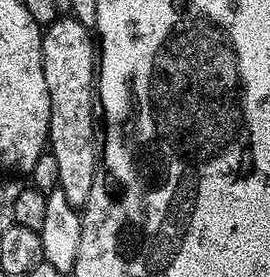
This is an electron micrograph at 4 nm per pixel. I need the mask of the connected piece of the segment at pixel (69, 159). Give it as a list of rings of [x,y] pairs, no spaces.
[[[60,16],[55,22],[51,22],[43,31],[40,47],[42,48],[42,68],[46,76],[46,88],[50,96],[47,145],[50,147],[54,160],[58,160],[58,180],[60,181],[58,188],[72,206],[83,208],[90,196],[90,188],[96,183],[98,177],[98,138],[96,142],[98,98],[94,93],[94,83],[98,78],[98,50],[94,45],[94,38],[89,27],[83,26],[79,20],[71,16]]]

